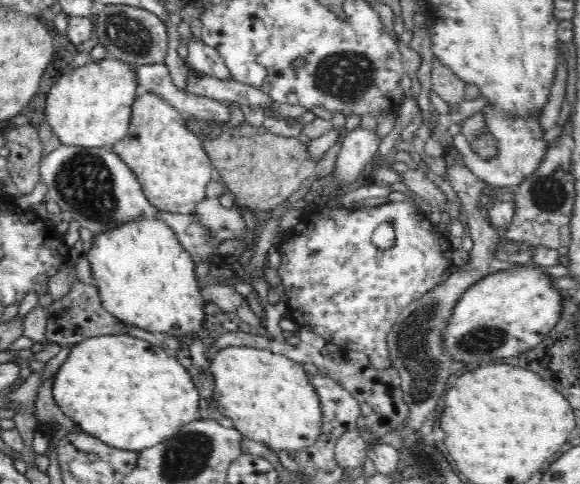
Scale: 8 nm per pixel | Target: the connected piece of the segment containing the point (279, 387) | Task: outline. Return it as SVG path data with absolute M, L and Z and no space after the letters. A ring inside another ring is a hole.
M225 347L221 349L219 353L211 352L211 374L215 378L215 389L214 398L217 401L217 408L223 417L231 418L234 422L234 427L241 432L243 438L249 438L257 442L261 442L267 446L267 448L273 450L273 452L279 453L280 451L290 452L299 451L304 447L309 447L311 444L316 442L316 439L321 433L321 428L323 426L323 412L321 412L321 401L315 388L309 382L310 376L305 372L302 365L293 362L291 359L287 359L284 355L277 353L272 353L267 349L256 349L255 347Z

